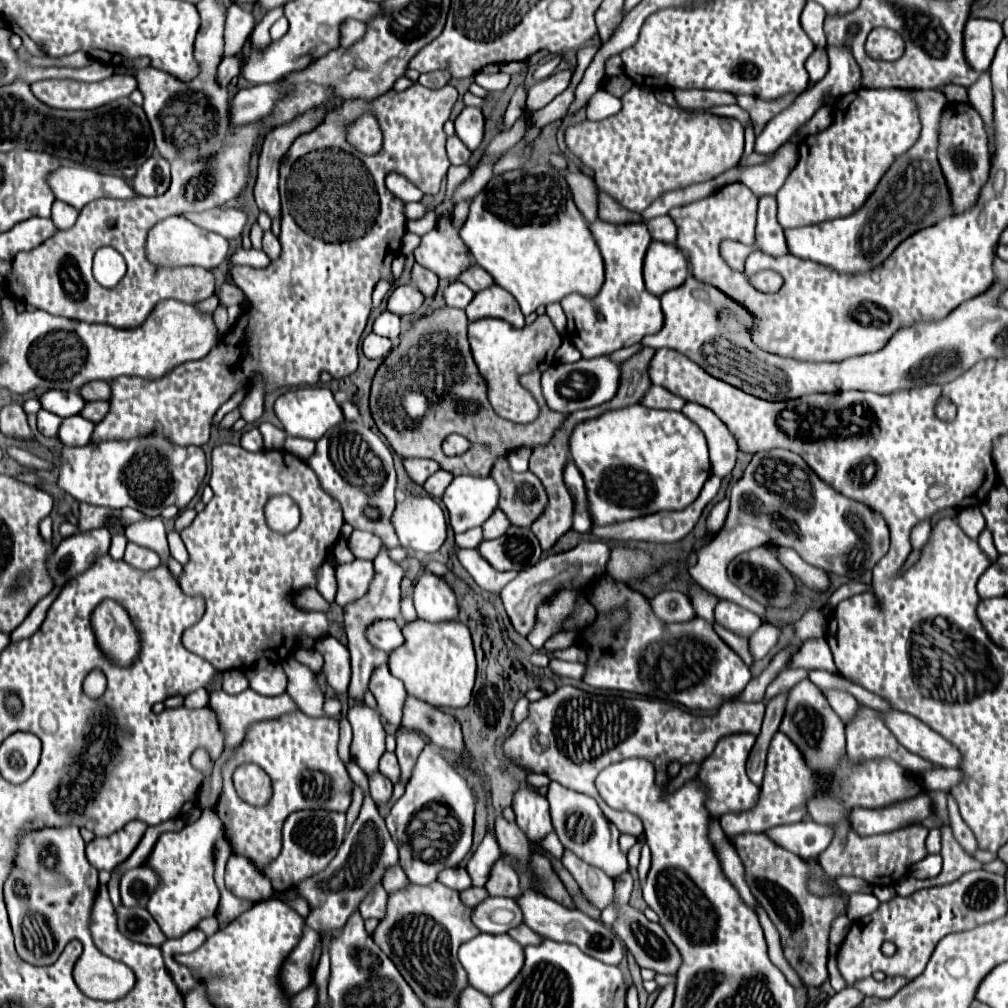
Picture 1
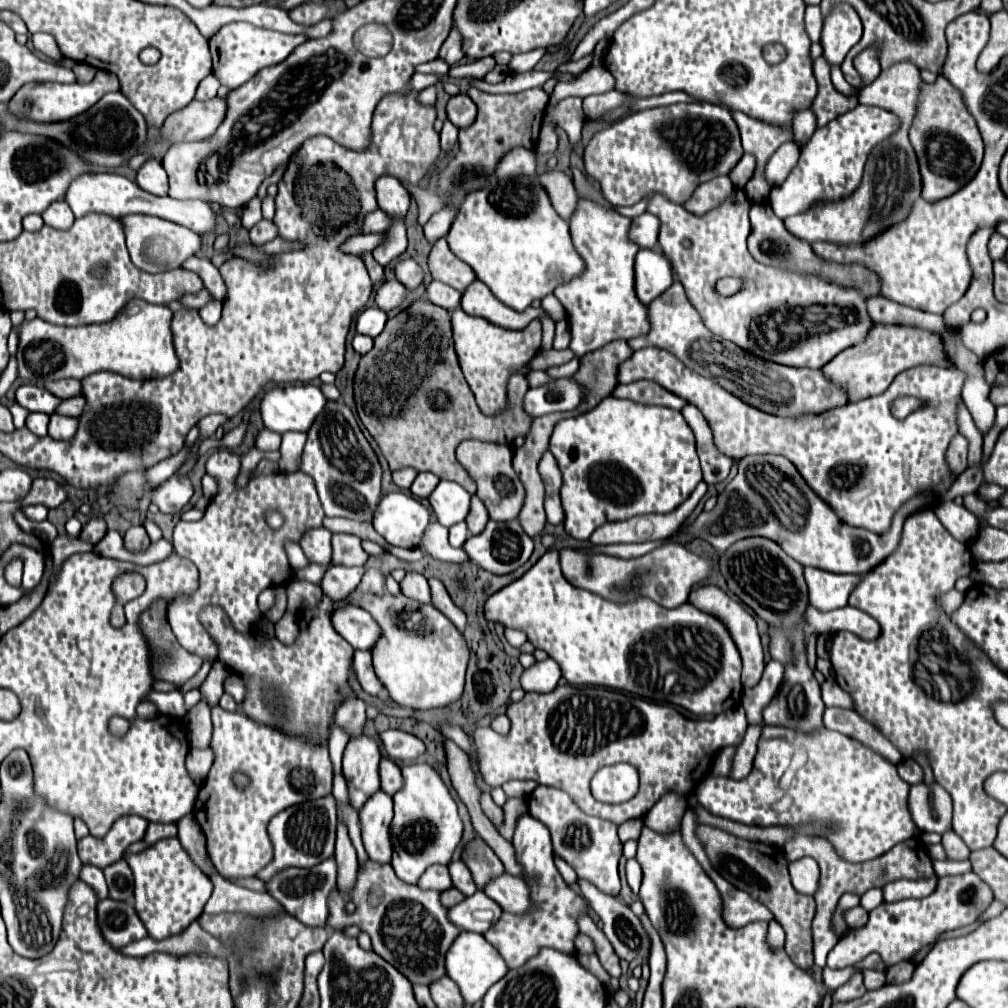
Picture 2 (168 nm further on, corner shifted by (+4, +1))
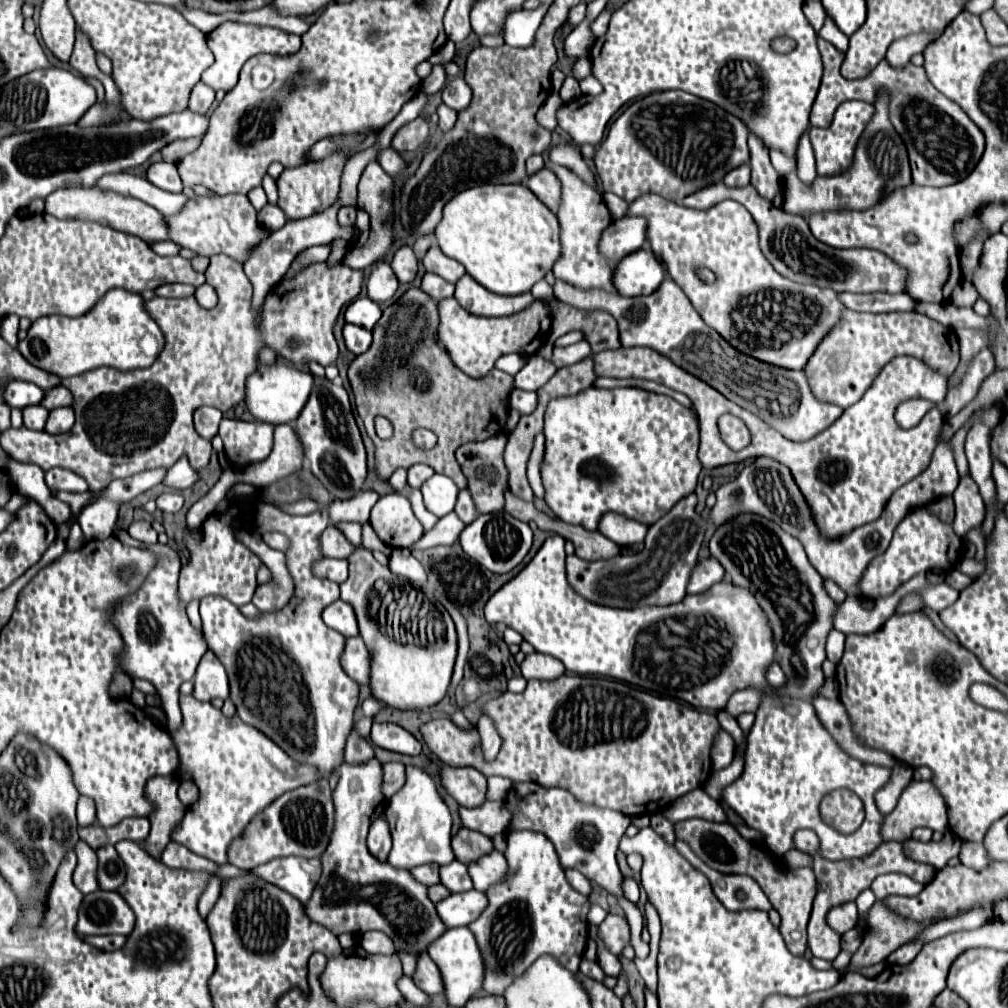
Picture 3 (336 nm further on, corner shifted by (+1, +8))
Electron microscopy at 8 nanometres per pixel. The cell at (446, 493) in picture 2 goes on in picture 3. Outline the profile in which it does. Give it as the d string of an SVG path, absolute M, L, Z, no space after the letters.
M435 474L423 484L421 494L423 494L427 510L433 512L435 516L443 518L445 514L453 512L455 500L459 496L459 488L457 488L457 484L453 484L451 478L447 478L443 474Z

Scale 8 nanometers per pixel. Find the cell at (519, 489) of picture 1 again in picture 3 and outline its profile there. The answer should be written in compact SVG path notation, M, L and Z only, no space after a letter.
M495 434L483 442L467 442L457 450L457 462L461 464L461 470L469 480L469 490L475 498L475 506L477 506L479 514L503 510L505 492L509 488L509 484L507 484L509 472L507 472L507 466L503 462L503 448L505 446L507 446L507 436Z

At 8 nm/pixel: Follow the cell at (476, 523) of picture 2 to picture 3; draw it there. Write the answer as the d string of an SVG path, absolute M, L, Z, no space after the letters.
M461 490L461 492L459 492L457 504L455 504L455 514L457 514L465 524L471 524L471 522L479 516L479 512L477 512L477 508L475 508L475 502L473 502L469 490Z

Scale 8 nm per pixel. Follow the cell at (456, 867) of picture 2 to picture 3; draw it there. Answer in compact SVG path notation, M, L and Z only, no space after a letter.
M453 860L447 866L441 866L441 882L451 890L451 892L467 892L473 888L471 876L467 872L467 866L461 864L459 860Z

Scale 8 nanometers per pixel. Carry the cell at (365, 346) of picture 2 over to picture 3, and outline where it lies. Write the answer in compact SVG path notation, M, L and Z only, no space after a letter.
M345 324L343 336L347 348L355 354L363 354L371 346L371 332L365 328L357 328L355 324Z

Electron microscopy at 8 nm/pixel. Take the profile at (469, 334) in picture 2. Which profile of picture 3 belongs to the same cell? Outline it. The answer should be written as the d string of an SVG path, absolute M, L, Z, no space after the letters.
M445 298L439 302L439 316L439 342L449 352L455 366L477 380L487 376L487 372L493 370L497 358L505 354L535 354L551 328L551 316L539 300L533 302L527 310L507 318L481 318L461 308L461 304L455 298Z

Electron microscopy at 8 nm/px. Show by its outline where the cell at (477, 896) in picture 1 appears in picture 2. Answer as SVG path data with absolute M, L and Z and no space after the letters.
M454 887L452 889L446 889L444 893L440 893L440 903L444 905L444 907L452 907L452 905L456 905L456 903L460 903L464 899L464 895L460 895L460 891L456 891Z

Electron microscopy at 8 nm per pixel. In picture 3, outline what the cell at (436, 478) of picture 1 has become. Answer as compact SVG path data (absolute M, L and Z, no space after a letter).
M415 464L415 466L409 468L409 486L419 490L423 486L423 482L429 480L433 474L435 474L435 470L431 466L427 466L427 464Z

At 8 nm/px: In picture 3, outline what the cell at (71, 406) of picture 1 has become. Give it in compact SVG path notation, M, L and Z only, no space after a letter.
M11 380L5 388L5 402L11 408L25 408L25 406L41 404L43 396L45 396L45 390L39 388L37 384L31 384L31 382Z

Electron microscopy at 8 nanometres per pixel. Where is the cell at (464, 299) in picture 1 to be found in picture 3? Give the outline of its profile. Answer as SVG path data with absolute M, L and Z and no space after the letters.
M425 274L423 276L423 284L421 284L421 290L427 292L429 296L433 296L437 302L447 298L447 296L453 296L455 294L455 284L443 280L441 276L435 276L435 274Z

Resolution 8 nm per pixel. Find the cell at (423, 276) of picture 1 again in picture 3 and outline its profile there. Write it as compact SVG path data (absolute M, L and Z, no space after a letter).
M403 246L395 252L393 262L391 262L393 272L397 274L399 282L413 282L417 274L417 258L409 246Z

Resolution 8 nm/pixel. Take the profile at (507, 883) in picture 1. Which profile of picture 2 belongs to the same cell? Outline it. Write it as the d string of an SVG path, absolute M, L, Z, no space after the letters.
M474 837L472 841L464 845L460 861L466 863L466 867L470 869L472 879L478 885L478 889L482 889L492 877L504 871L504 865L500 863L500 859L480 837Z

